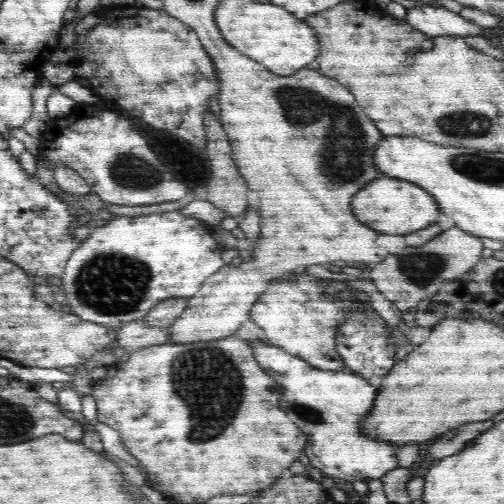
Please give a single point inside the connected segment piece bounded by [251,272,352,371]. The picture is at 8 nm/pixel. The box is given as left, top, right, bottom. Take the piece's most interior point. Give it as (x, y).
(295, 315)

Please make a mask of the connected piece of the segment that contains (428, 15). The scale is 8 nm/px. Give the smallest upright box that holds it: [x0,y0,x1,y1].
[404,4,483,36]

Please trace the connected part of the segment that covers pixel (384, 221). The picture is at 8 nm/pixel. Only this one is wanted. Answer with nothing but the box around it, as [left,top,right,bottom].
[352,176,440,235]

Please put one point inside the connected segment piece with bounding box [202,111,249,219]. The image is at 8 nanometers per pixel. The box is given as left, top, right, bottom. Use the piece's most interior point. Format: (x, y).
(227, 190)

